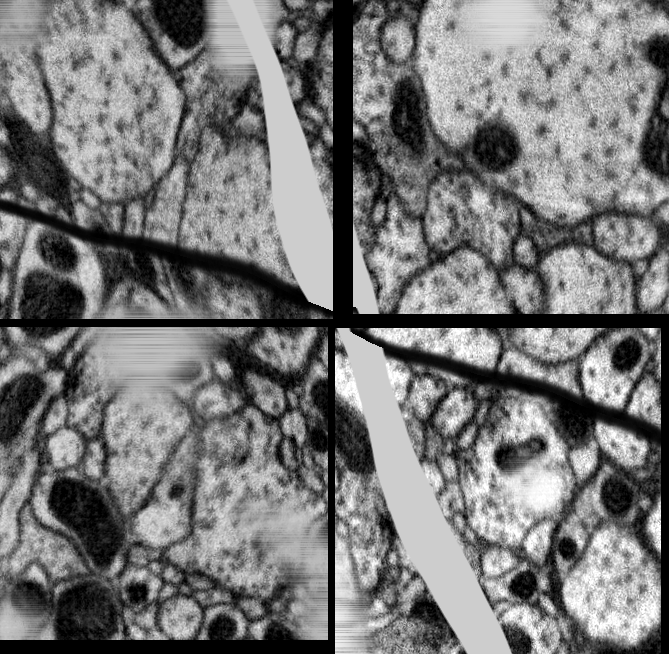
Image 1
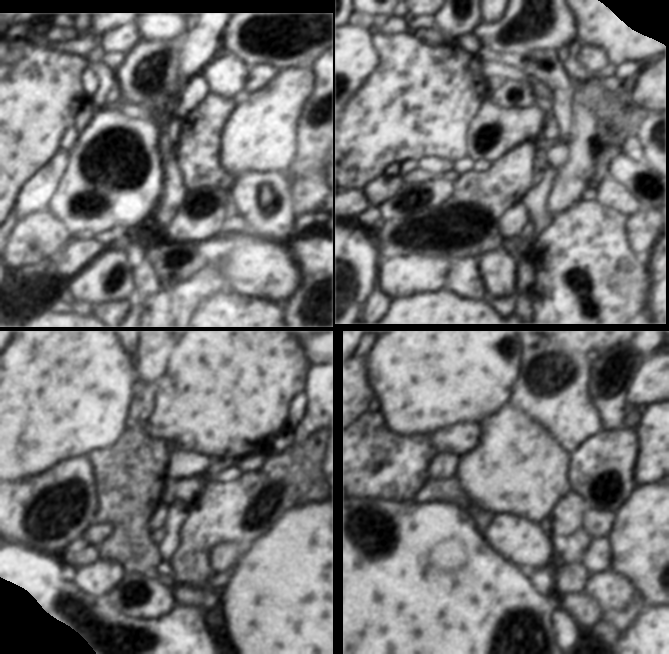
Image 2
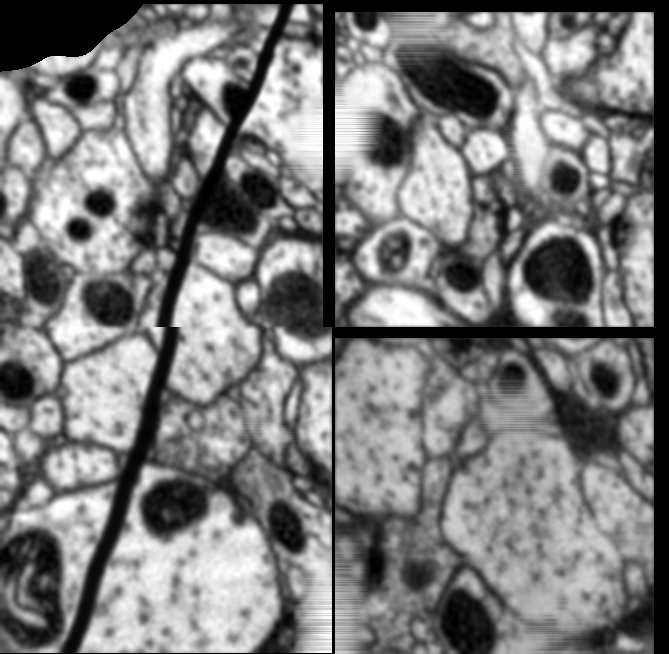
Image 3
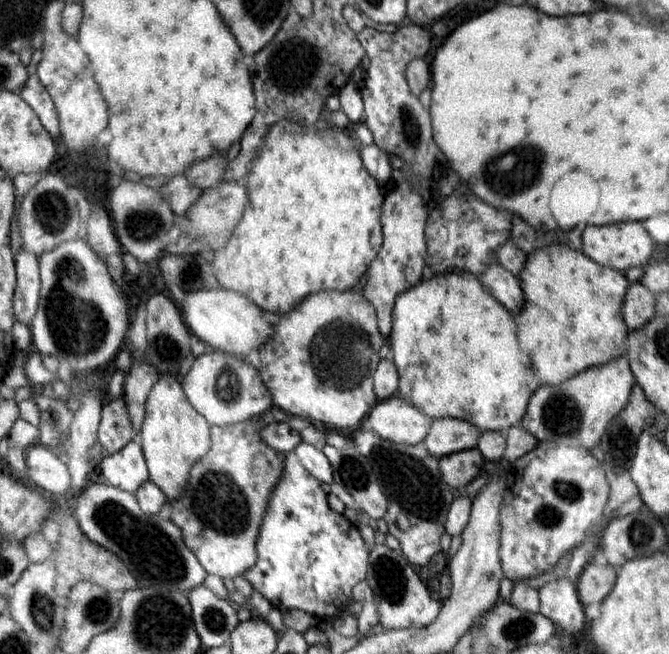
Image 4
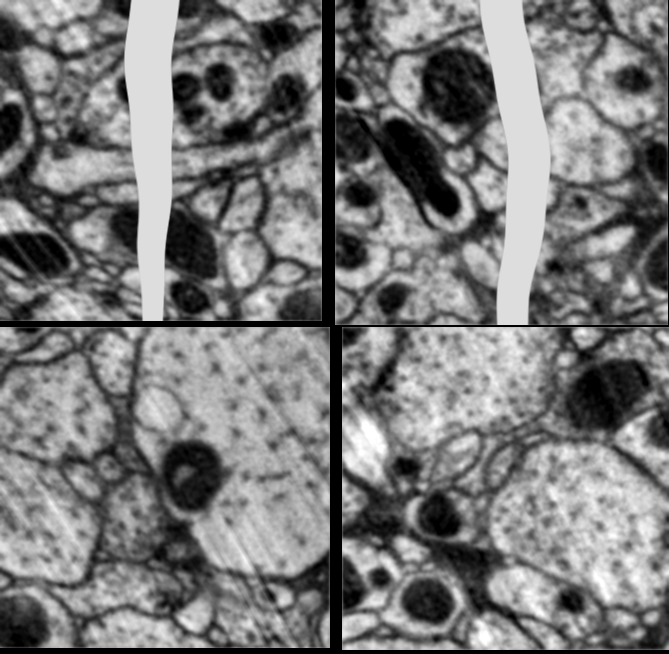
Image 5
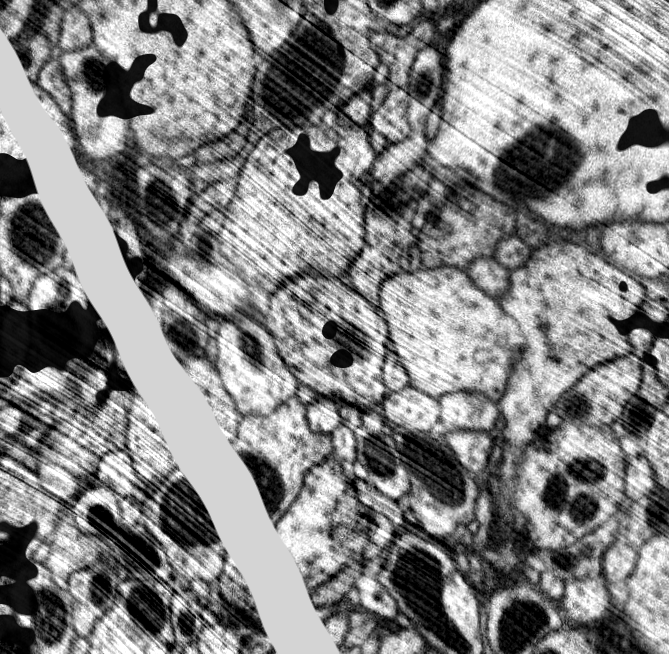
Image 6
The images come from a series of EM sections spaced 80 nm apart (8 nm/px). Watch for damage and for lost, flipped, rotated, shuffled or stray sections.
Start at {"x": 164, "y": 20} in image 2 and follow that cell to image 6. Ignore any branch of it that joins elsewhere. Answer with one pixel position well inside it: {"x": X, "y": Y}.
{"x": 59, "y": 483}

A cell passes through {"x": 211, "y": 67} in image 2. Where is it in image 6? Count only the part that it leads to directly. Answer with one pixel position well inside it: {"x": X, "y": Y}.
{"x": 116, "y": 473}

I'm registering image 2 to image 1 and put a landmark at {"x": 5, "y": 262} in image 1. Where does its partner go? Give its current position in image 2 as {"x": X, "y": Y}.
{"x": 54, "y": 164}

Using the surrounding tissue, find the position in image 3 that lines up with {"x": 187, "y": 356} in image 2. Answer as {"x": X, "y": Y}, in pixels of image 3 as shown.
{"x": 404, "y": 425}

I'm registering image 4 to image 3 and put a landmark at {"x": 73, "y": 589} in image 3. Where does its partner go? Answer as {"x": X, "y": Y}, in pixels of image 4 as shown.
{"x": 661, "y": 138}

